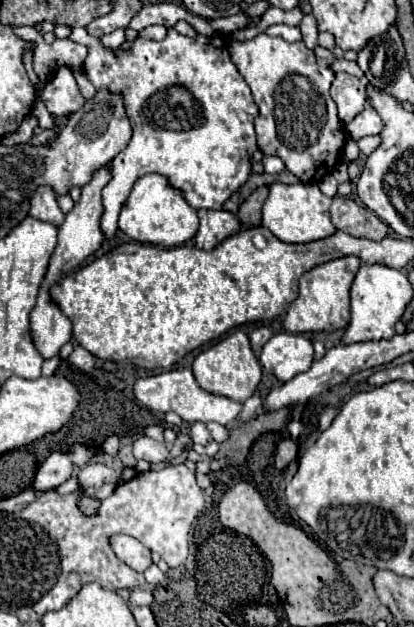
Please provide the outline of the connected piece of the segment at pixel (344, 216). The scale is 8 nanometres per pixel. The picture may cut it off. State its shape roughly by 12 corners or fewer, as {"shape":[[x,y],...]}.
{"shape":[[334,197],[336,229],[380,241],[386,223],[352,197]]}

